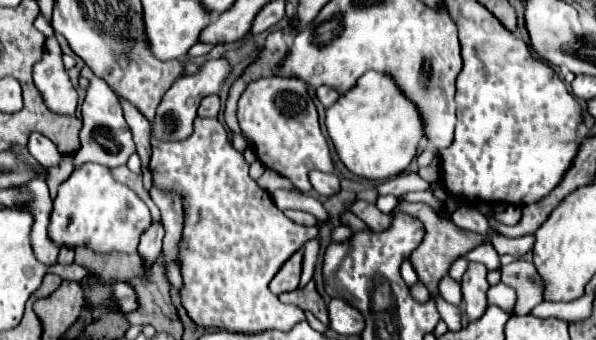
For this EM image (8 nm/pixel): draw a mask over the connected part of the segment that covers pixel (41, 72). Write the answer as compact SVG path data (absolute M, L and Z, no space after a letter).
M56 36L46 40L42 60L38 60L38 63L34 65L32 76L34 76L36 88L42 92L44 100L50 108L76 110L78 94L64 70L62 50L58 46Z

